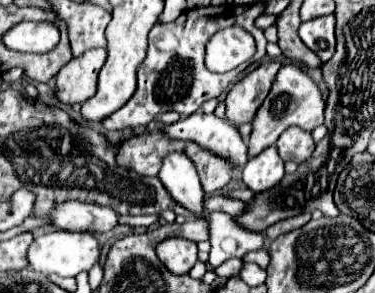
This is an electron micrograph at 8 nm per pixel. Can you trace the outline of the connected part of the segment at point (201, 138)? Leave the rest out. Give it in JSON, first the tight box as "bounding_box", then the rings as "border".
{"bounding_box":[165,112,247,174],"border":[[[195,112],[171,126],[165,126],[165,132],[177,140],[193,140],[199,146],[227,158],[235,164],[235,174],[239,174],[247,164],[247,146],[241,140],[239,130],[215,114]]]}

